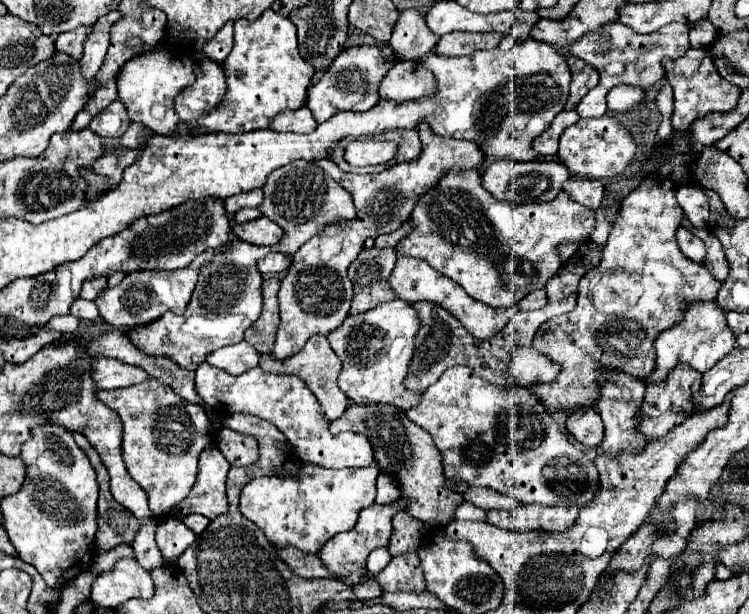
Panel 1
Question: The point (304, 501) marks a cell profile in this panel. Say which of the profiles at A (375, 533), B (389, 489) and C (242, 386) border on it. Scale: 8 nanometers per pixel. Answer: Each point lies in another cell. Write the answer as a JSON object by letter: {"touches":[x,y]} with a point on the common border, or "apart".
{"A":{"touches":[345,531]},"B":{"touches":[376,485]},"C":{"touches":[336,468]}}

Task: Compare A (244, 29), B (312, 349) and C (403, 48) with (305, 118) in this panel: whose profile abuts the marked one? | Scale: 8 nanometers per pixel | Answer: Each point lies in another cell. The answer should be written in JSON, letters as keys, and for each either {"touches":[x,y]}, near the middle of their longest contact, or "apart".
{"A":{"touches":[282,111]},"B":"apart","C":"apart"}

